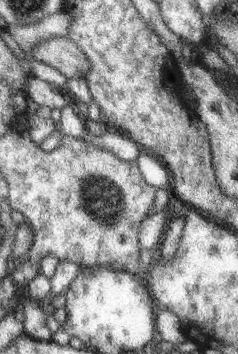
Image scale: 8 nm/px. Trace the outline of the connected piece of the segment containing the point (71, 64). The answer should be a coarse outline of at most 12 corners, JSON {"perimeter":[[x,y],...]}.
{"perimeter":[[67,36],[40,39],[34,59],[86,78],[88,56]]}

